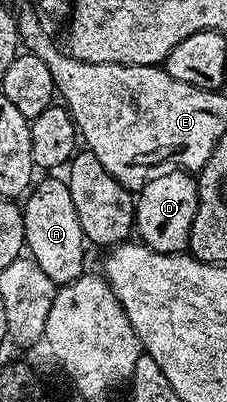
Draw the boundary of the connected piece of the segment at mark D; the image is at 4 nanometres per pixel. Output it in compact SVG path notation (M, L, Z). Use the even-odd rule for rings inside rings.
M168 170L156 174L139 189L136 201L135 231L139 239L155 252L180 254L188 247L190 228L194 226L194 214L198 210L197 177L183 170Z

